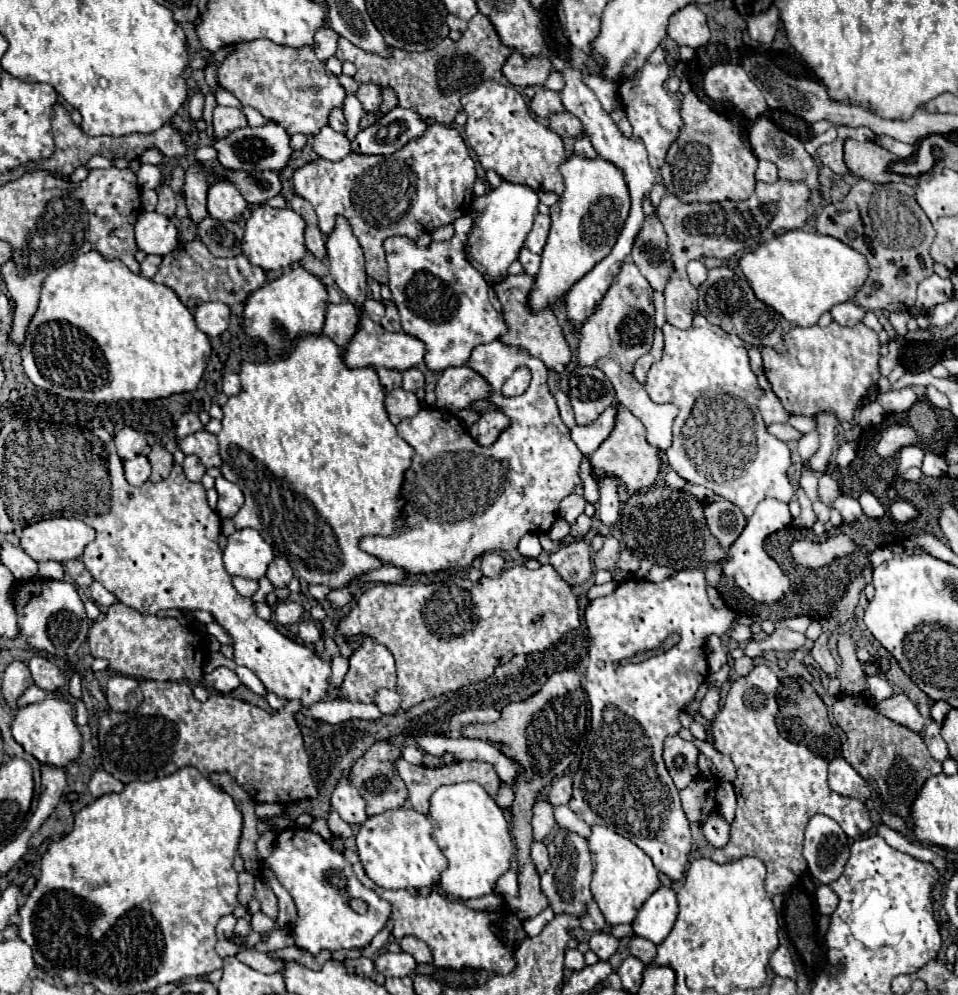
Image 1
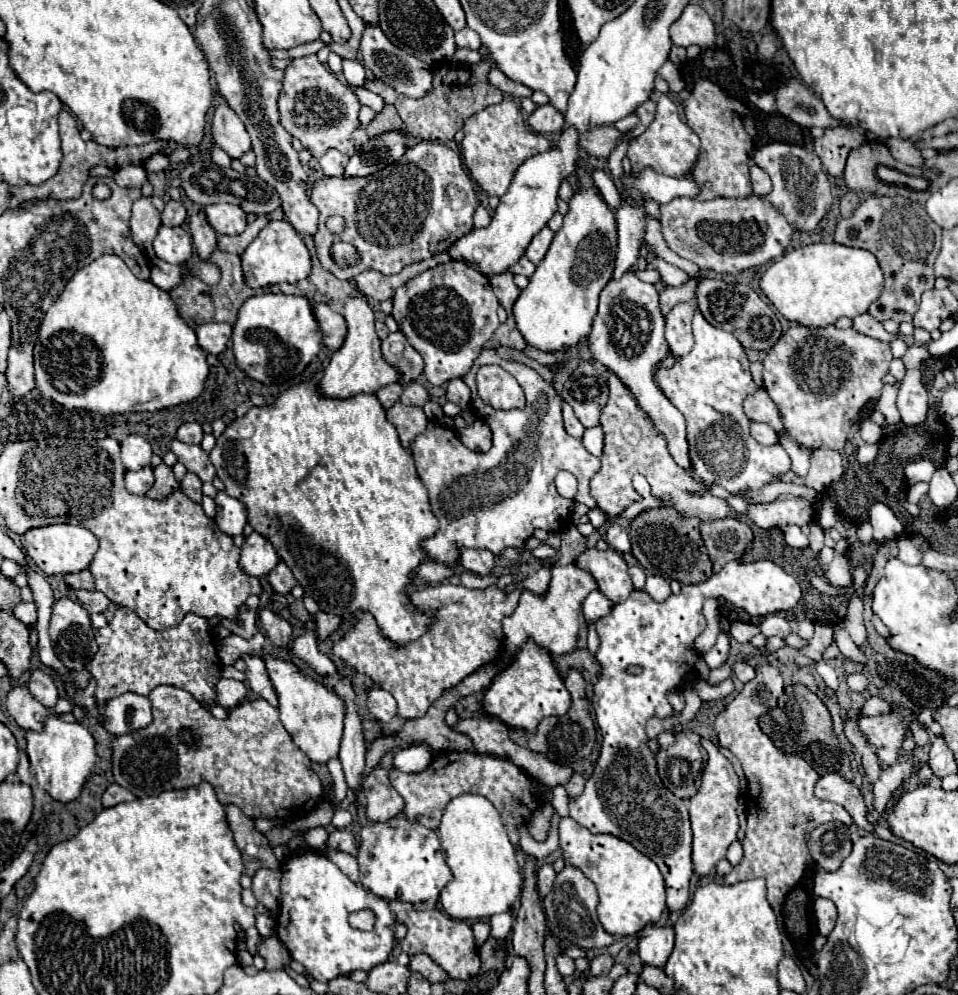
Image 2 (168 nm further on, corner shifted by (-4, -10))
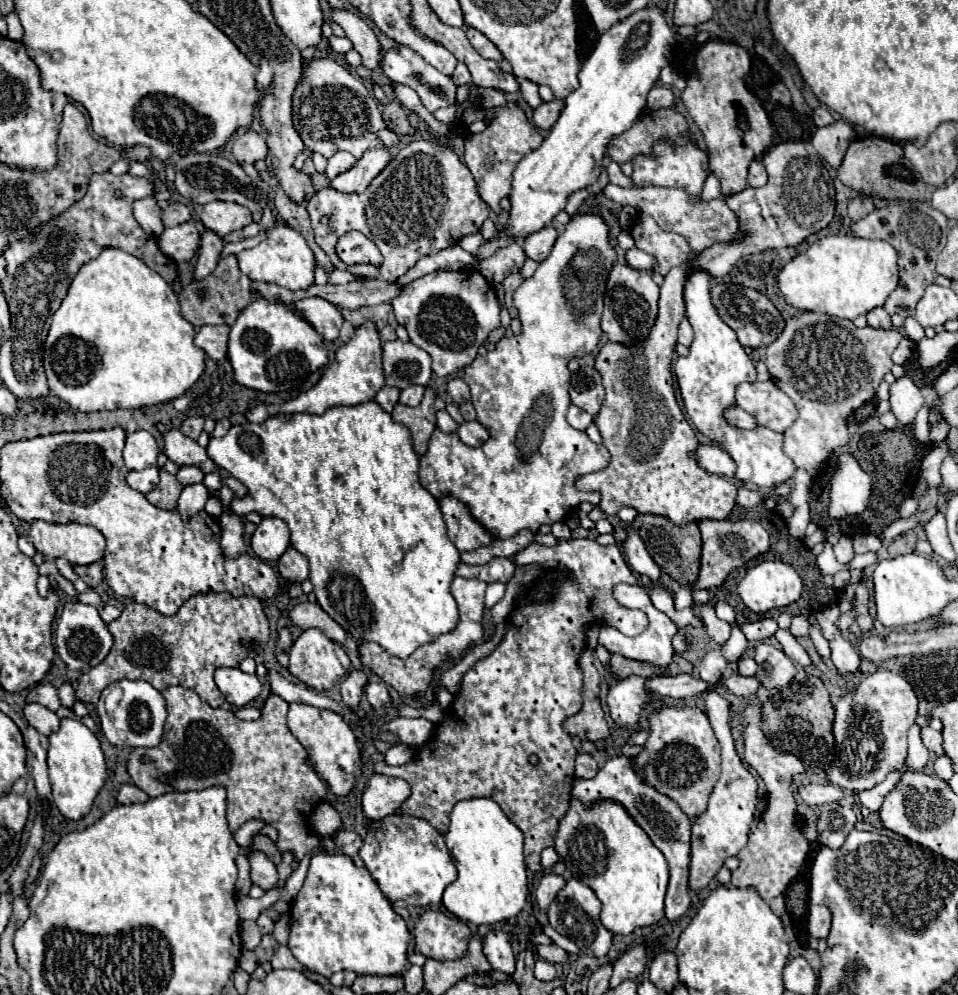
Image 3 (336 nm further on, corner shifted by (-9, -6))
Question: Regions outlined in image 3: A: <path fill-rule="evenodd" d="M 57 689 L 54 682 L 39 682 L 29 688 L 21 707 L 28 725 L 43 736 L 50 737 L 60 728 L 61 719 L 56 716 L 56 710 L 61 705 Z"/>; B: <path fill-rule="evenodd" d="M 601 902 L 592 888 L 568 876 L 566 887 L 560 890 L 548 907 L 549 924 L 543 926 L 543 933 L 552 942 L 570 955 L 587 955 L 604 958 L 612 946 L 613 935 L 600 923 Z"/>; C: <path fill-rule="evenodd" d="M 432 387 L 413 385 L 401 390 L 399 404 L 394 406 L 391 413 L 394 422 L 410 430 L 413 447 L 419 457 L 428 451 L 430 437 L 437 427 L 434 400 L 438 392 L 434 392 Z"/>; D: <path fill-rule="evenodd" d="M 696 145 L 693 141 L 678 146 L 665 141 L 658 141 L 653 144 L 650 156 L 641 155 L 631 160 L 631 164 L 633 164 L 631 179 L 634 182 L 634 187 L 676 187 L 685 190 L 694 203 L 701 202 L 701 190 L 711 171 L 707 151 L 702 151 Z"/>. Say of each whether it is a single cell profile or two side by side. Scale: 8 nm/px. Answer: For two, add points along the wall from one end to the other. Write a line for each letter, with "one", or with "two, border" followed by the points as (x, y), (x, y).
A: two, border (24, 703), (39, 703), (55, 713)
B: two, border (548, 924), (559, 933), (568, 937), (577, 946), (579, 954)
C: two, border (425, 387), (421, 399), (415, 406), (399, 404)
D: one

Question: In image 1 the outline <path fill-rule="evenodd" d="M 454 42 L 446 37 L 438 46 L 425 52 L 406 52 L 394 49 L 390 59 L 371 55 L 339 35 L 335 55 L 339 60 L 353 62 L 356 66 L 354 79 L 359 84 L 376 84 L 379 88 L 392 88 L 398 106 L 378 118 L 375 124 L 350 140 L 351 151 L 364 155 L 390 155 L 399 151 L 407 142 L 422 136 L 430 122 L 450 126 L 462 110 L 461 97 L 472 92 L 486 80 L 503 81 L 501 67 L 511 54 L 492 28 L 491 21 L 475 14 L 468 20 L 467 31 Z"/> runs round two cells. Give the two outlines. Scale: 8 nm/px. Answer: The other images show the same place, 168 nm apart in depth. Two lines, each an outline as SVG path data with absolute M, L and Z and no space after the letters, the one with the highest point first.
M475 14L468 20L467 31L454 42L446 37L438 46L425 52L406 52L394 49L390 59L371 55L339 35L335 55L339 60L353 62L356 66L354 79L359 84L376 84L379 88L392 88L401 108L416 112L421 120L450 126L462 110L461 97L472 92L486 80L503 81L501 67L511 54L492 28L491 21Z
M398 105L372 126L359 129L359 133L350 140L351 151L375 156L393 154L407 142L422 136L428 125L416 112Z

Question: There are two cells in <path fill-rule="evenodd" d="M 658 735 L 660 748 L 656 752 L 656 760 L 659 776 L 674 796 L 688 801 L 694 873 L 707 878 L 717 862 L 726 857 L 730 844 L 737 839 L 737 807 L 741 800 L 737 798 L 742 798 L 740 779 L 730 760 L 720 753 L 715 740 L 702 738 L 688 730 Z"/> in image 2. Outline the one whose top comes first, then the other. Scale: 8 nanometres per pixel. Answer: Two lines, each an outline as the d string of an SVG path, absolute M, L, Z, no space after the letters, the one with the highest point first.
M688 730L658 735L660 748L656 752L656 760L661 781L677 798L691 799L699 790L701 775L708 760L707 751L701 746L701 737Z
M701 737L701 746L707 751L708 760L701 775L701 784L695 796L688 799L690 826L692 828L692 859L694 873L707 878L717 862L726 857L730 844L737 839L739 819L737 807L742 798L740 779L733 764L718 749L717 742Z

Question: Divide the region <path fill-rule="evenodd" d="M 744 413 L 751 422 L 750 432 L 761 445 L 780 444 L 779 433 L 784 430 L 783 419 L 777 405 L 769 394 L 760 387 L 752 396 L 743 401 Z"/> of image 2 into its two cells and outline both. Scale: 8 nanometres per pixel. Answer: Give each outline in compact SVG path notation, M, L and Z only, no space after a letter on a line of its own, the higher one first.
M760 387L752 396L748 396L743 401L744 413L751 421L767 424L774 429L776 433L782 433L784 430L783 419L777 409L777 405L769 394Z
M752 421L750 432L752 438L755 438L761 445L773 446L780 444L779 433L776 433L771 426L759 422Z

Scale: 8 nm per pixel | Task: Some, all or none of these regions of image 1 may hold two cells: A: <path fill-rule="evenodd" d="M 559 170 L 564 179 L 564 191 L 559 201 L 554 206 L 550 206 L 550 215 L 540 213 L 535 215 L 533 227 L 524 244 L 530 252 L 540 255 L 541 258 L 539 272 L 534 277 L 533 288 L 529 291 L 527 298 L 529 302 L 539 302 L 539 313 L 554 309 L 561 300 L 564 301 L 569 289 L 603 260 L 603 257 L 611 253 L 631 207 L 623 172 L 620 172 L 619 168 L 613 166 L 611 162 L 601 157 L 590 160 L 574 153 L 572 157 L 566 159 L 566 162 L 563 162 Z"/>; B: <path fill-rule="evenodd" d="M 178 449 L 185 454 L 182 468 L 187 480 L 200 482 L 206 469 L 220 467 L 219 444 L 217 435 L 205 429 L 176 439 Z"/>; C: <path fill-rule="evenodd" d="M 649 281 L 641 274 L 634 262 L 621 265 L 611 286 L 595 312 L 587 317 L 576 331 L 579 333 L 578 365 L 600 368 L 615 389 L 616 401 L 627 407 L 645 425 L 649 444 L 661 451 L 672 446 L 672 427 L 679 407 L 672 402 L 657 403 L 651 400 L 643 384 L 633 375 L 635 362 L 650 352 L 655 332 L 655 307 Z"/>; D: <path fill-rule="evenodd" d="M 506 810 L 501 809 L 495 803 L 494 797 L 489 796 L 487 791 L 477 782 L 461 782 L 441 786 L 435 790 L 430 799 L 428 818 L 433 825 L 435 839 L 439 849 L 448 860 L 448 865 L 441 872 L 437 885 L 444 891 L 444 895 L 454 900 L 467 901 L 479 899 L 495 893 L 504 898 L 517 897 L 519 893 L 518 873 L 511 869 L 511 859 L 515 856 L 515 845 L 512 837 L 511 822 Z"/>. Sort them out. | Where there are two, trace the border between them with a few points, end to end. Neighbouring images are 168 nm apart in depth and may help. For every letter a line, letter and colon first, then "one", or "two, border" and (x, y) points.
A: two, border (550, 215), (548, 235), (542, 252), (539, 254)
B: two, border (186, 455), (196, 455), (206, 468)
C: one
D: two, border (510, 868), (496, 880), (493, 888), (494, 892)

